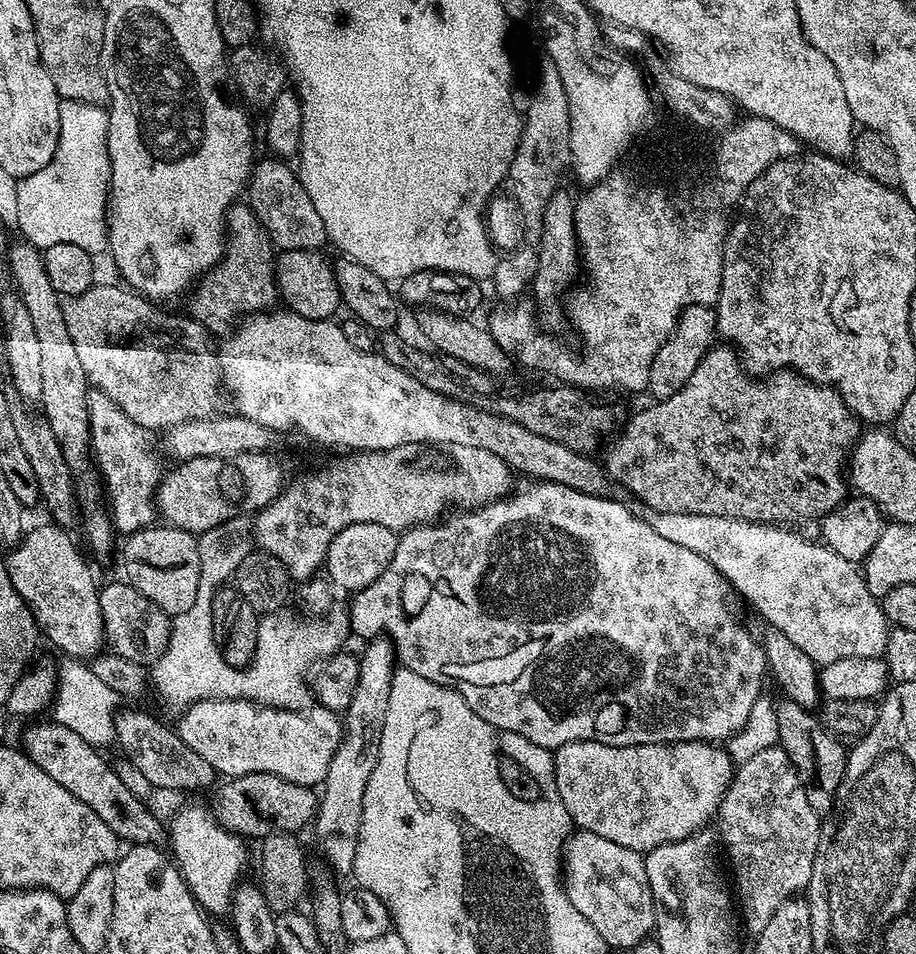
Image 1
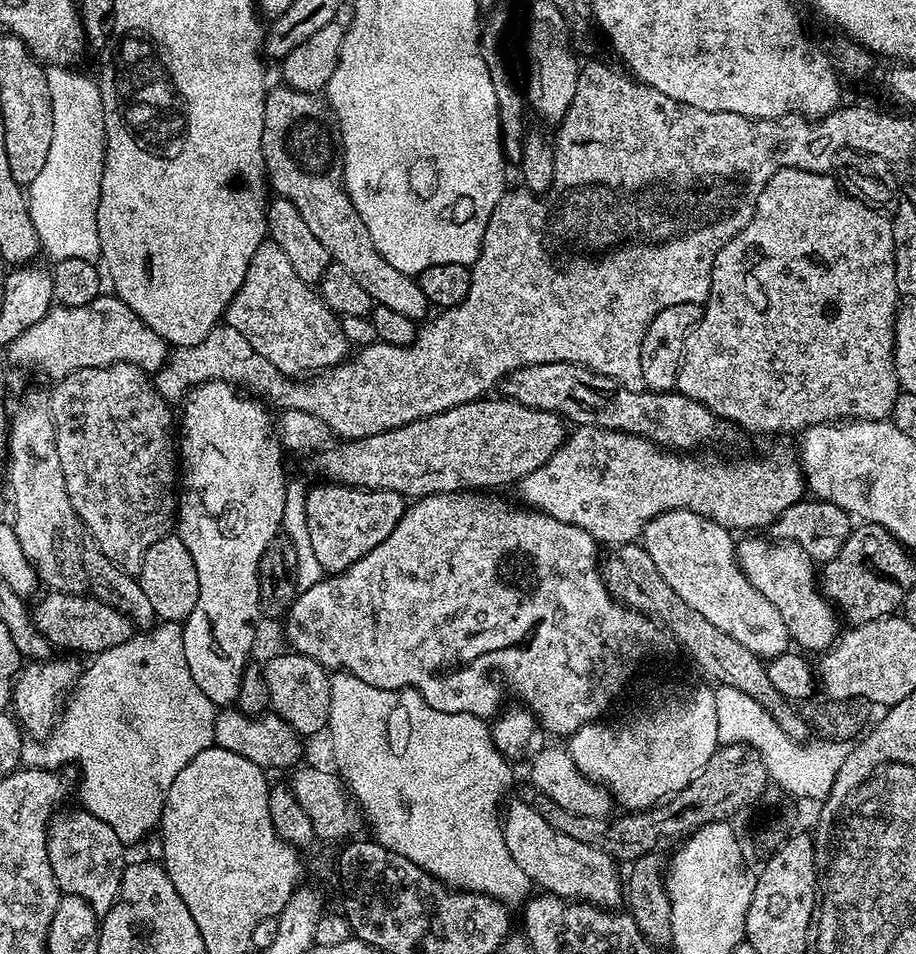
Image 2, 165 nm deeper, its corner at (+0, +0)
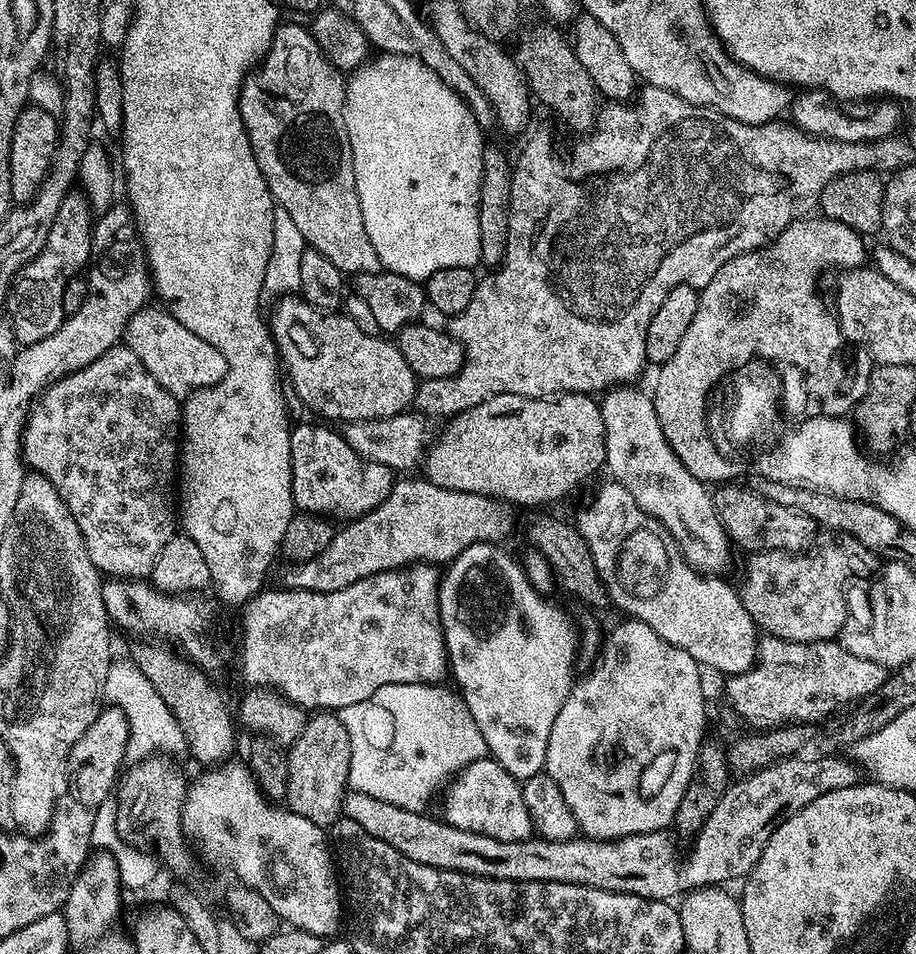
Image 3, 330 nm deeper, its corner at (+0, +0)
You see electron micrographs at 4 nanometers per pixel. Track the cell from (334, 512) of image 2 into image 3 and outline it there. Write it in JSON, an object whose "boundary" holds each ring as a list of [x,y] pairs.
{"boundary":[[[324,422],[300,424],[289,431],[292,467],[292,502],[301,513],[325,518],[337,516],[340,522],[359,520],[390,494],[393,469],[382,462],[370,462],[346,443],[335,427]]]}

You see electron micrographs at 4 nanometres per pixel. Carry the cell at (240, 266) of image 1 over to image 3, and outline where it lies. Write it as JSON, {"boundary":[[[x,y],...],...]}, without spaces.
{"boundary":[[[296,294],[282,295],[278,303],[280,305],[273,310],[272,316],[270,312],[270,333],[273,343],[276,344],[279,363],[286,373],[287,383],[288,380],[292,383],[297,398],[306,407],[313,408],[320,415],[317,417],[328,422],[377,420],[396,416],[413,403],[418,377],[410,370],[410,366],[406,366],[406,358],[402,358],[391,339],[380,334],[362,334],[362,330],[354,326],[350,317],[315,308]]]}

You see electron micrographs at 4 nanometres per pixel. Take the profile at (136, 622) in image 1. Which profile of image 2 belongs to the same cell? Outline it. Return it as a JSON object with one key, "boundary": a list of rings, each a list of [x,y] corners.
{"boundary":[[[49,591],[35,605],[31,605],[32,621],[40,633],[57,649],[69,648],[72,652],[95,654],[110,646],[118,646],[134,635],[134,625],[114,606],[103,604],[92,594],[69,594]]]}

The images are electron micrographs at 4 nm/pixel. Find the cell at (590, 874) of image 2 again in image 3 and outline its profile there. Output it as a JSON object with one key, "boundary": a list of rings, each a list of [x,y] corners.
{"boundary":[[[485,758],[470,762],[455,773],[447,788],[448,797],[444,800],[442,816],[458,830],[486,834],[502,842],[518,842],[533,835],[532,819],[528,817],[521,781],[512,777],[497,760]]]}

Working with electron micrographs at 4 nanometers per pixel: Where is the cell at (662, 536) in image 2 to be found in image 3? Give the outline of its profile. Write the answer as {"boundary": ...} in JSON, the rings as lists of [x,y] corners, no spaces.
{"boundary":[[[612,386],[603,393],[599,401],[602,422],[604,423],[604,462],[606,472],[617,484],[626,486],[634,498],[634,502],[650,514],[661,526],[671,534],[672,539],[680,547],[689,566],[697,572],[705,574],[724,574],[728,563],[732,560],[733,545],[716,513],[716,501],[711,491],[704,489],[704,484],[697,473],[692,472],[674,454],[670,442],[666,442],[666,434],[662,434],[662,426],[658,422],[658,414],[652,405],[651,395],[646,391],[639,392],[636,386]]]}

